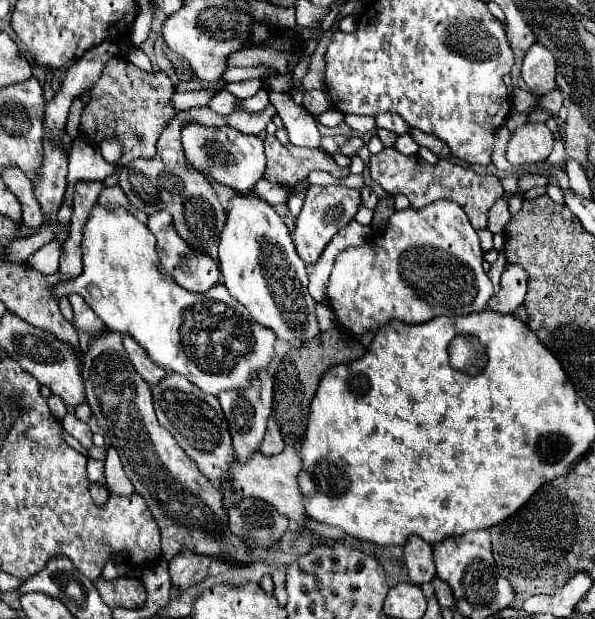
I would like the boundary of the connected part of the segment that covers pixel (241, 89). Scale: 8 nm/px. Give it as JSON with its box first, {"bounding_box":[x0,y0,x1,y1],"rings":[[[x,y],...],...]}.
{"bounding_box":[214,79,267,99],"rings":[[[248,79],[241,82],[227,83],[222,89],[214,89],[216,93],[221,90],[228,91],[234,94],[237,98],[246,99],[257,93],[259,89],[266,88],[267,85],[260,79]]]}

